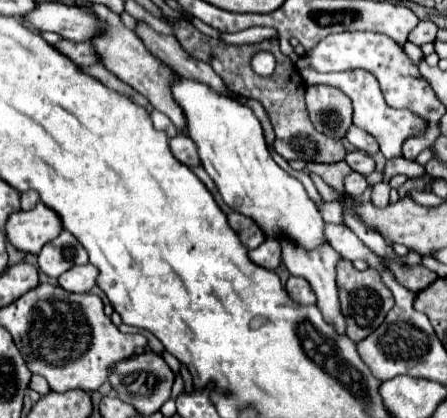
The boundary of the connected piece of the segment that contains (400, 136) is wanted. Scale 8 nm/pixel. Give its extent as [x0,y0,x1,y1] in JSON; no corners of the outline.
[300,69,423,159]

